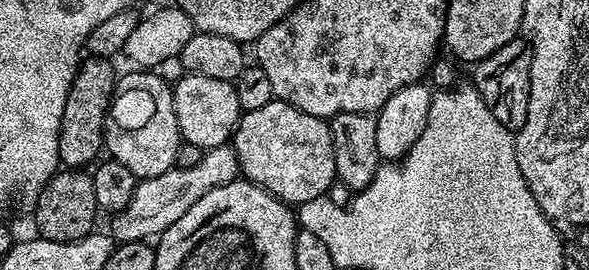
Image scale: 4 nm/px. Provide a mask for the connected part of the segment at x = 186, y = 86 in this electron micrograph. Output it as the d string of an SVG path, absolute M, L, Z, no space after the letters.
M185 73L172 86L175 119L181 132L181 140L195 143L201 150L214 149L226 144L232 138L237 122L241 120L237 86L232 81L211 79L208 75Z

